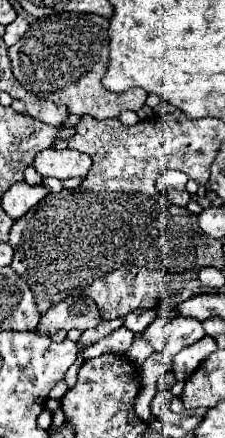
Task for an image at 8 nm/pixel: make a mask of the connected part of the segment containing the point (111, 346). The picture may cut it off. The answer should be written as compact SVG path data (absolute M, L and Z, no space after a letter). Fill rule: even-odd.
M119 327L111 335L107 335L103 341L97 345L91 345L91 349L85 349L85 357L99 357L103 353L113 353L113 355L125 355L133 343L133 333L127 331L125 327Z

